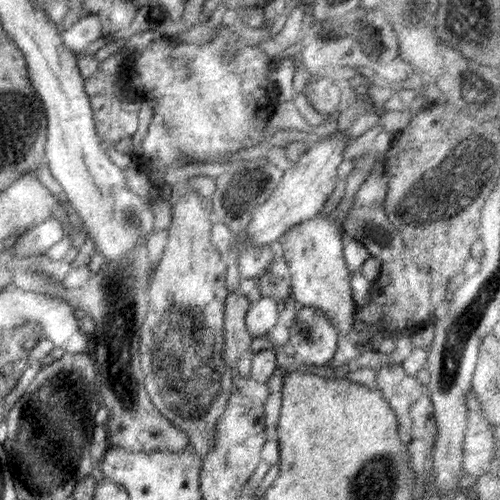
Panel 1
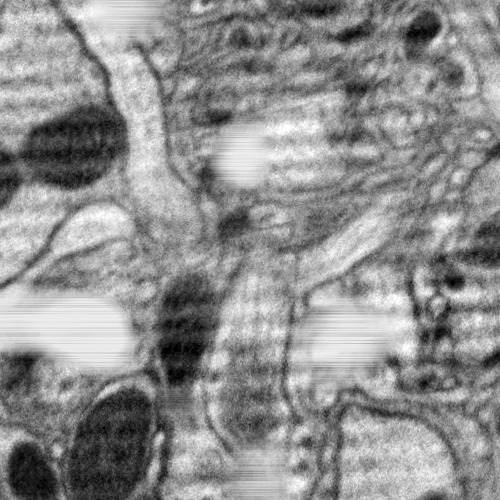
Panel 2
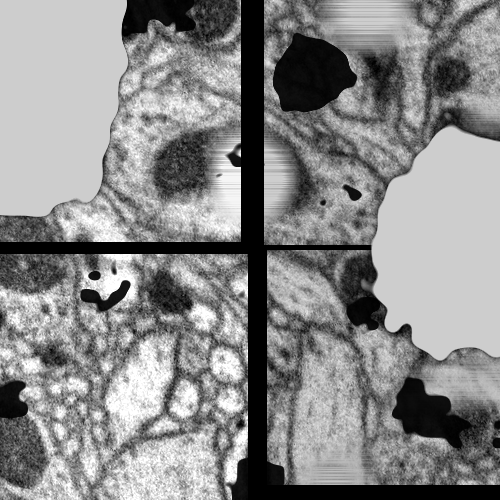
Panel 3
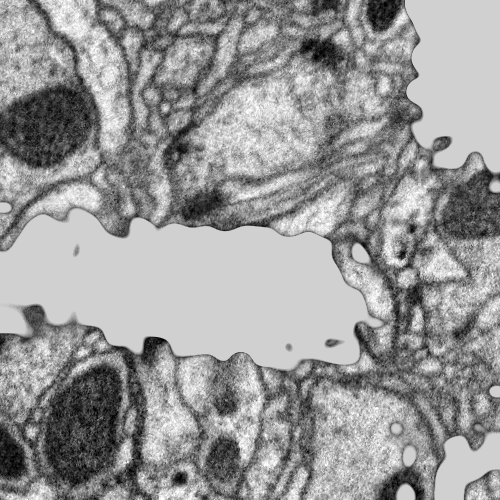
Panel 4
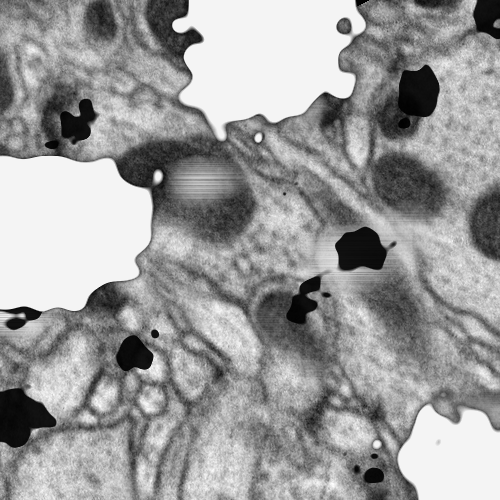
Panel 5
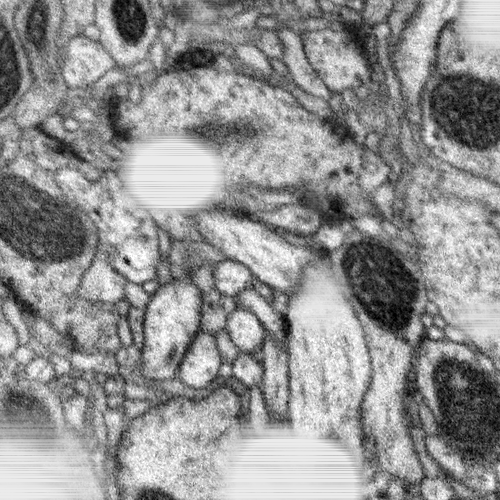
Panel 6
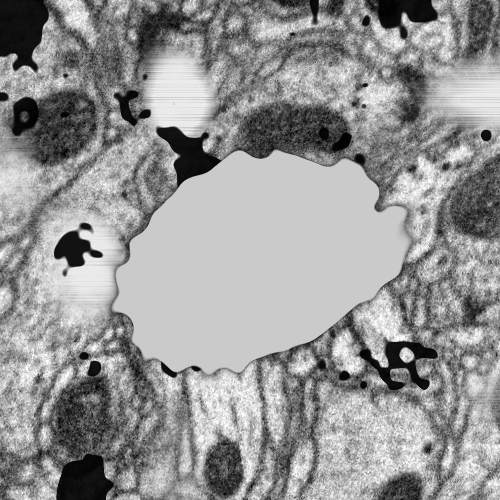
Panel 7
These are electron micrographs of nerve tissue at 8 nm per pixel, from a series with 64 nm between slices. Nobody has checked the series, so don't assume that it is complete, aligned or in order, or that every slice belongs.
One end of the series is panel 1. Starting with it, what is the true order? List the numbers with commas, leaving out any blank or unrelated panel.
1, 2, 4, 6, 7, 3, 5

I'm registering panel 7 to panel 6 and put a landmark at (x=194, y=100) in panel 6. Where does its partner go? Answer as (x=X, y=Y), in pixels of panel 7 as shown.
(x=327, y=90)

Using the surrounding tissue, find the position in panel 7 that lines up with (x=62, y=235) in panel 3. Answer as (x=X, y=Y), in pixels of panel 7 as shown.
(x=451, y=195)

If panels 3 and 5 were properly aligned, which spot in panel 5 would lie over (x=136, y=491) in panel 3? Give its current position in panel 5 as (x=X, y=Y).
(x=46, y=479)

